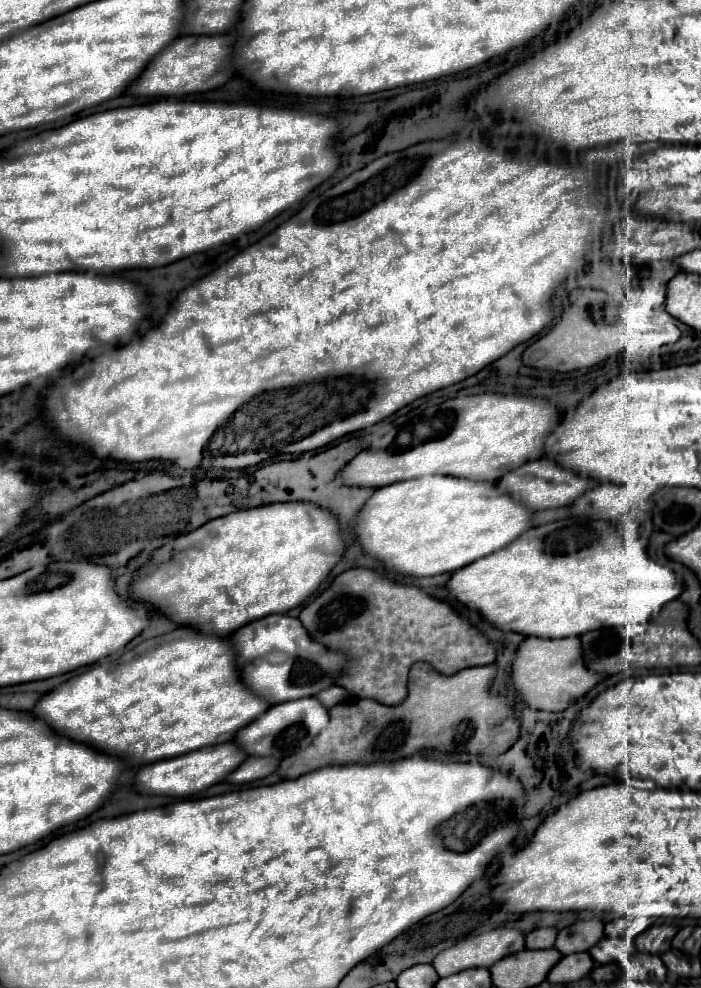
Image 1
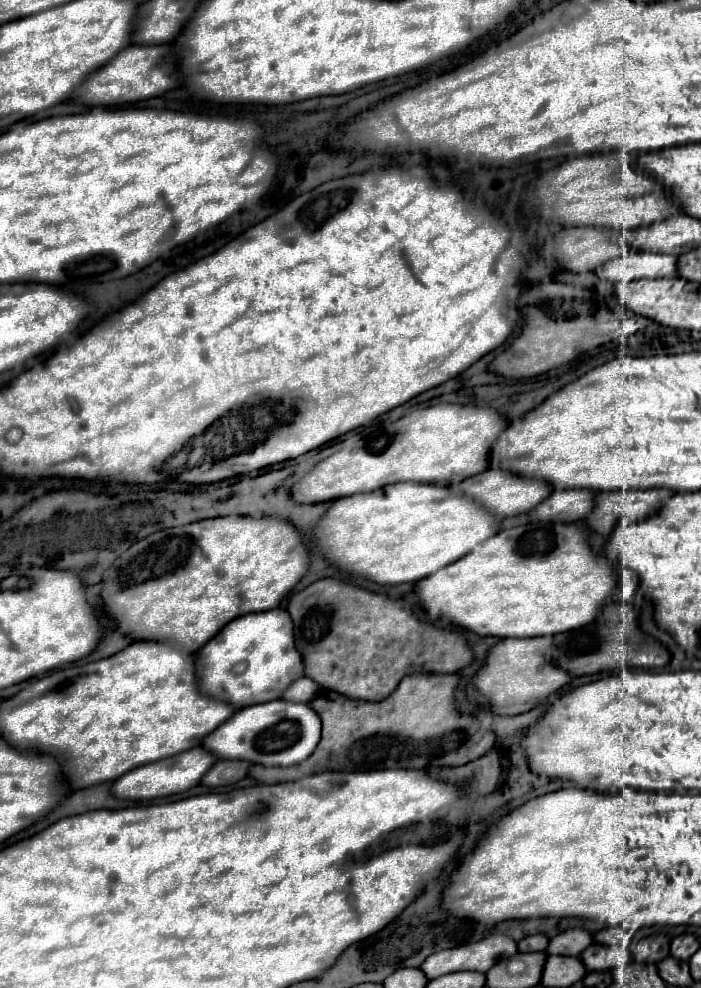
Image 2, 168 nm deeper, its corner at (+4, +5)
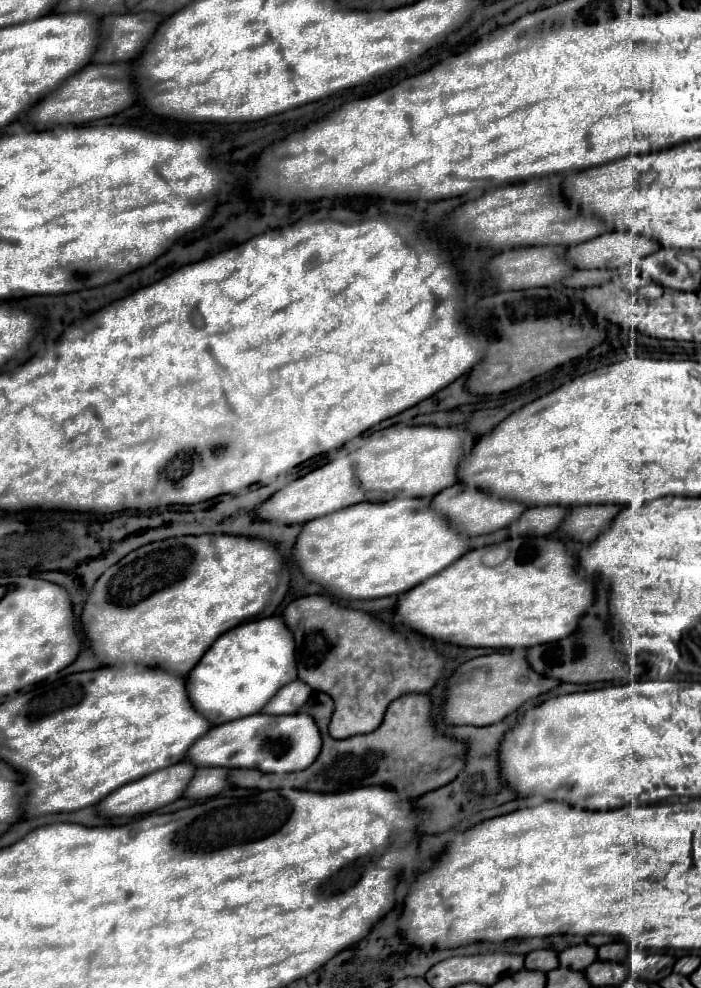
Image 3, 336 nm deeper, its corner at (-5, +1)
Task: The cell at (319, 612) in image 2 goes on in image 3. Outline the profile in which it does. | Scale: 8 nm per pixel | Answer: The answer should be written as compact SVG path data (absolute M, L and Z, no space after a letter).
M304 596L290 602L284 608L282 618L296 642L298 680L306 682L312 690L326 692L336 704L336 712L332 714L330 722L330 736L336 740L376 730L392 700L410 692L426 694L436 684L444 666L444 658L436 650L412 646L412 642L408 642L398 632L384 628L370 614L342 608L324 596Z

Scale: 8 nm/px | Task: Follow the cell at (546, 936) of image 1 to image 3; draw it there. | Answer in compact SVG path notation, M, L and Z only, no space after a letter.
M534 950L526 956L526 970L550 972L556 966L558 966L558 956L552 950Z

